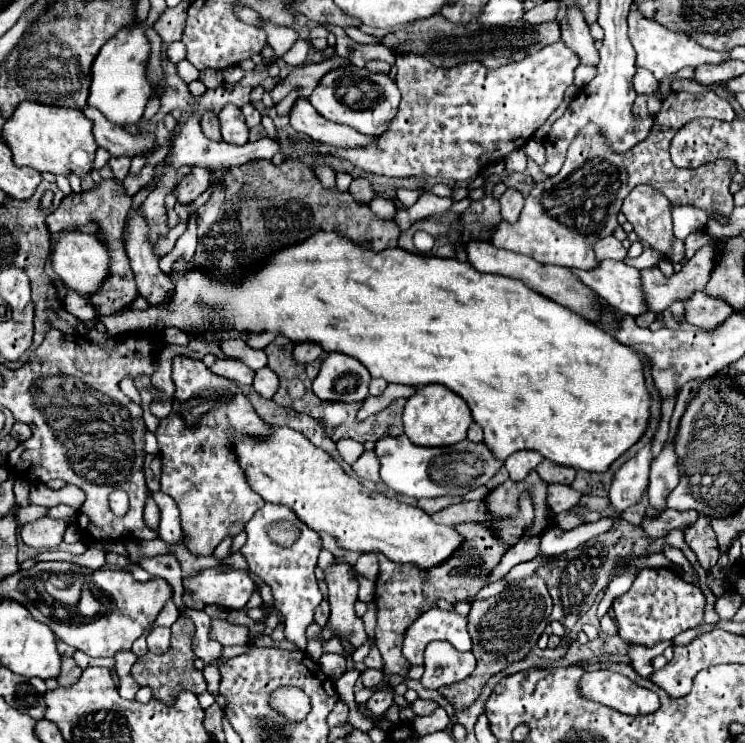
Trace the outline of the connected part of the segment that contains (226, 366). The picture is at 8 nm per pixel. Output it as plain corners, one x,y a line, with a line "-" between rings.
221,359
217,361
211,371
215,375
221,375
225,379
231,379
231,381
237,381
241,385
251,385
253,383
253,377
255,377
255,371
247,365
243,365
241,361
233,361
233,359

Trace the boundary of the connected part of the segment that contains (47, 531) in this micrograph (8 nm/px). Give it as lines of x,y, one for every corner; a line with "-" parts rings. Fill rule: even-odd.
41,517
33,523
25,523
21,527
21,539
37,549
55,549
63,541
67,523
57,521
57,519
47,519

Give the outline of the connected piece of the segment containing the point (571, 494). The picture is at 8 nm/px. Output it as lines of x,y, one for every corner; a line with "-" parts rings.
559,483
549,485
547,495
549,495
549,505
553,507
553,515
559,515
561,511
573,509
581,501
581,497
583,497
571,485
559,485

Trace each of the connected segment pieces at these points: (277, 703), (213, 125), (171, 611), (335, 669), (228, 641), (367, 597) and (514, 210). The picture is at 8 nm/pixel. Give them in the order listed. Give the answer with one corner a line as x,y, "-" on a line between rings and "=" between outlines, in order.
283,687
273,693
273,707
285,717
297,721
309,713
309,697
295,687
=
205,113
205,117
201,119
201,129
203,129
203,135
207,135
207,139
221,141
221,133
219,133
217,115
213,115
213,113
=
169,601
169,603
163,607
163,611
159,613
159,617
155,619
155,625
157,625
157,627
159,627
159,625
167,625
167,627
171,627
171,623
173,623
177,617
179,617
179,611
177,611
175,603
=
325,653
323,657
319,659
319,667
321,671
331,677
333,681
339,679
343,673
345,673
345,659
341,655
335,655
335,653
=
213,619
211,637
217,639
221,645
247,645
249,631
245,625
233,625
223,619
=
361,576
361,579
359,579
359,599
361,601
371,601
373,599
373,587
375,587
373,581
=
507,189
499,201
501,201
501,217
505,221
511,221
511,223
517,221
519,213
523,209
523,201
525,201
523,195
521,195
521,191

